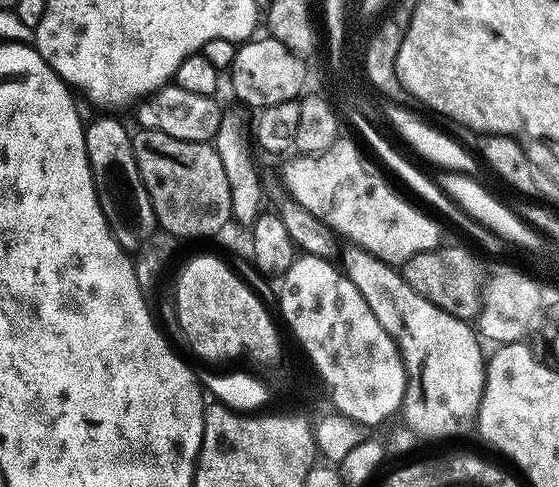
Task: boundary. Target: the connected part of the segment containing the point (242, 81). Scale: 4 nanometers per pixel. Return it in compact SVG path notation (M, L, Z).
M274 37L255 39L243 42L236 50L230 68L235 93L254 106L268 106L297 98L305 90L302 79L308 75L303 61L296 55L298 53Z

